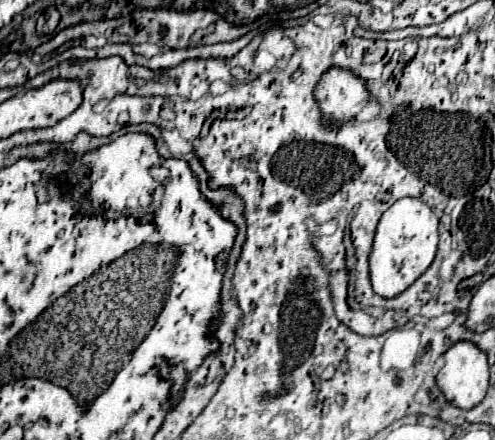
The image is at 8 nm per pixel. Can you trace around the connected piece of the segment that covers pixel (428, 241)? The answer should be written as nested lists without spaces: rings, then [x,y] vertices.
[[[418,198],[396,200],[382,214],[376,226],[376,246],[382,242],[388,242],[390,246],[390,252],[384,252],[390,254],[390,270],[378,270],[376,266],[376,278],[372,278],[372,288],[382,298],[394,298],[408,290],[432,264],[438,246],[438,216],[426,202]]]

